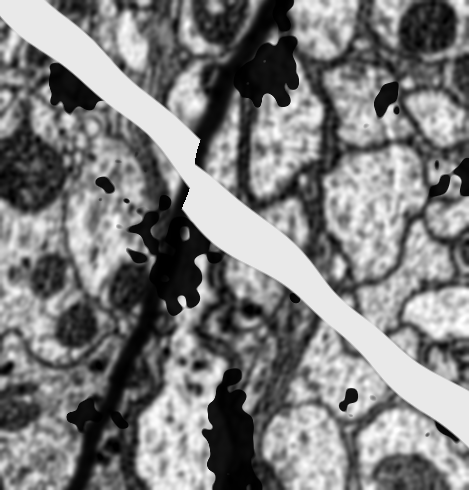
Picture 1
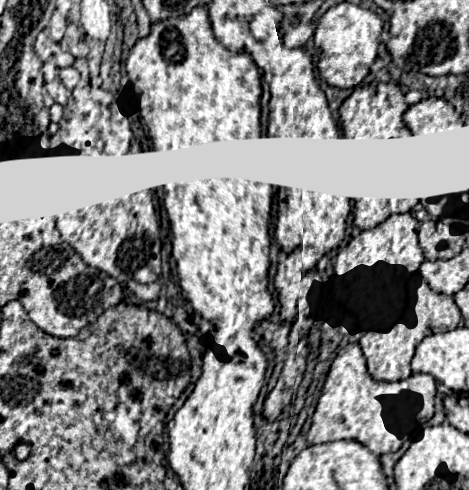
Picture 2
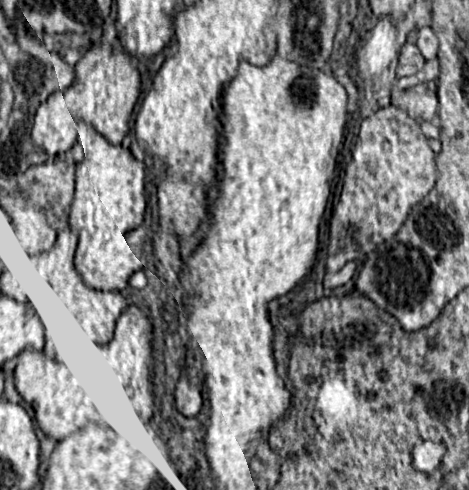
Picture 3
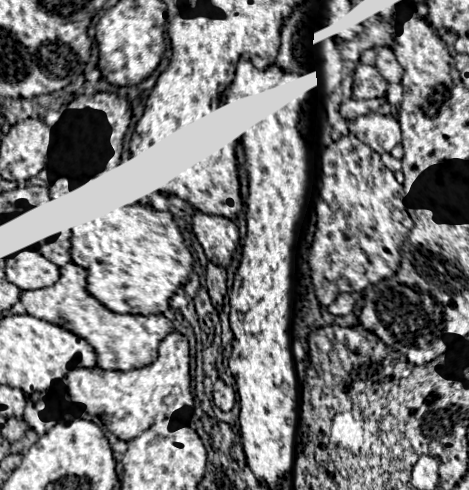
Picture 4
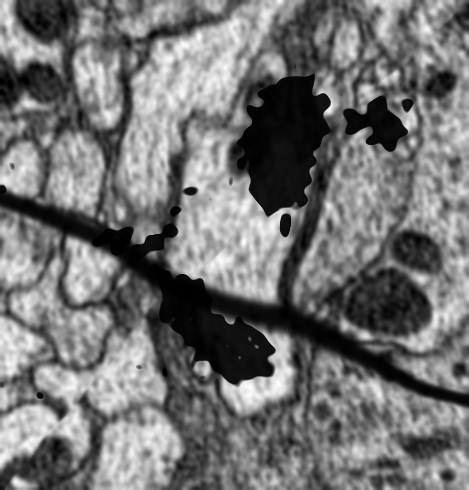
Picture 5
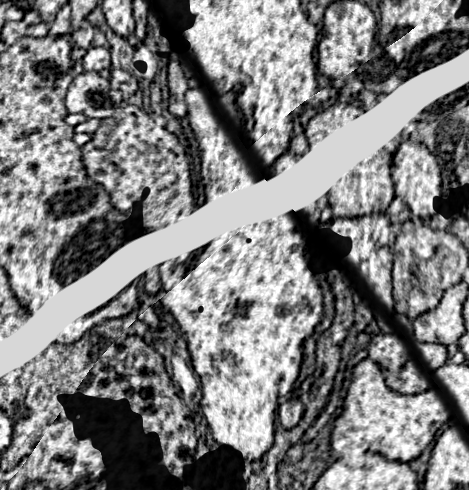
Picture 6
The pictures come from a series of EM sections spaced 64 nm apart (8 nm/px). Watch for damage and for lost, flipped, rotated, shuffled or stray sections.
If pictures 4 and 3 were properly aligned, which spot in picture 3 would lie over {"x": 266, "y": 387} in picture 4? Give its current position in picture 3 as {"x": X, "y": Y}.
{"x": 226, "y": 355}

